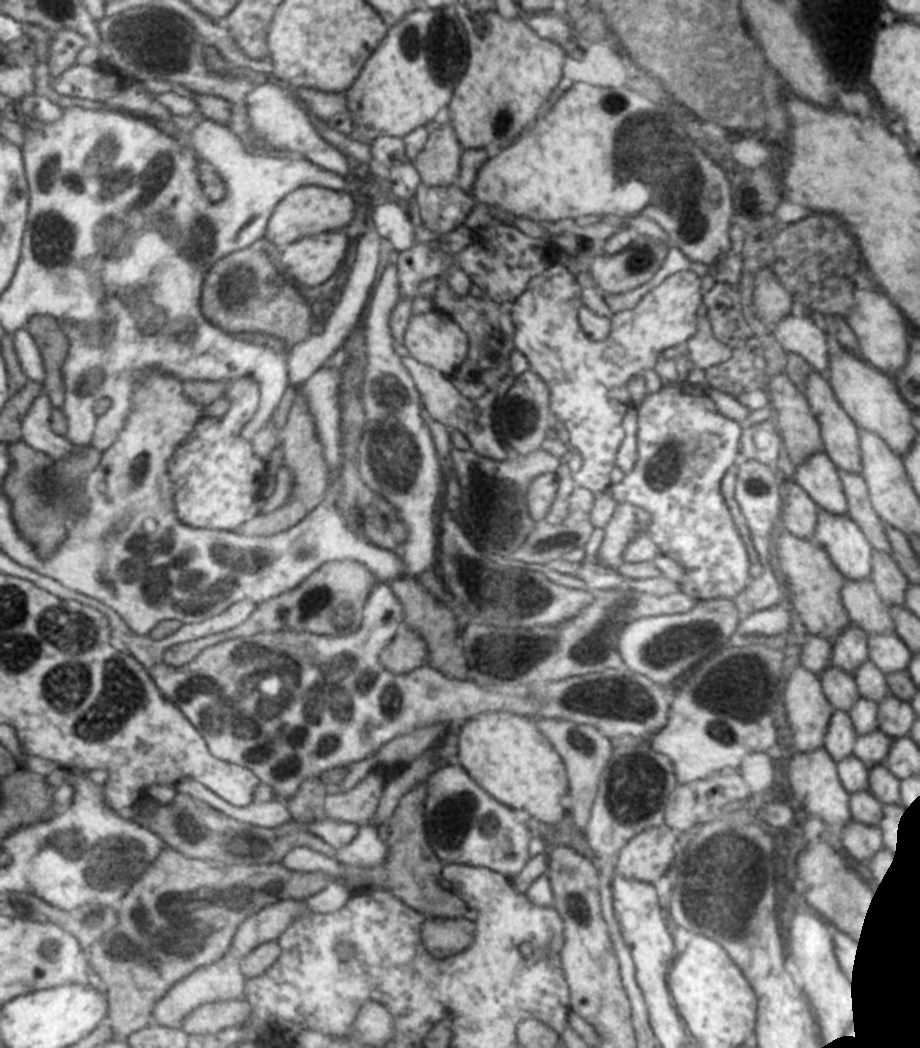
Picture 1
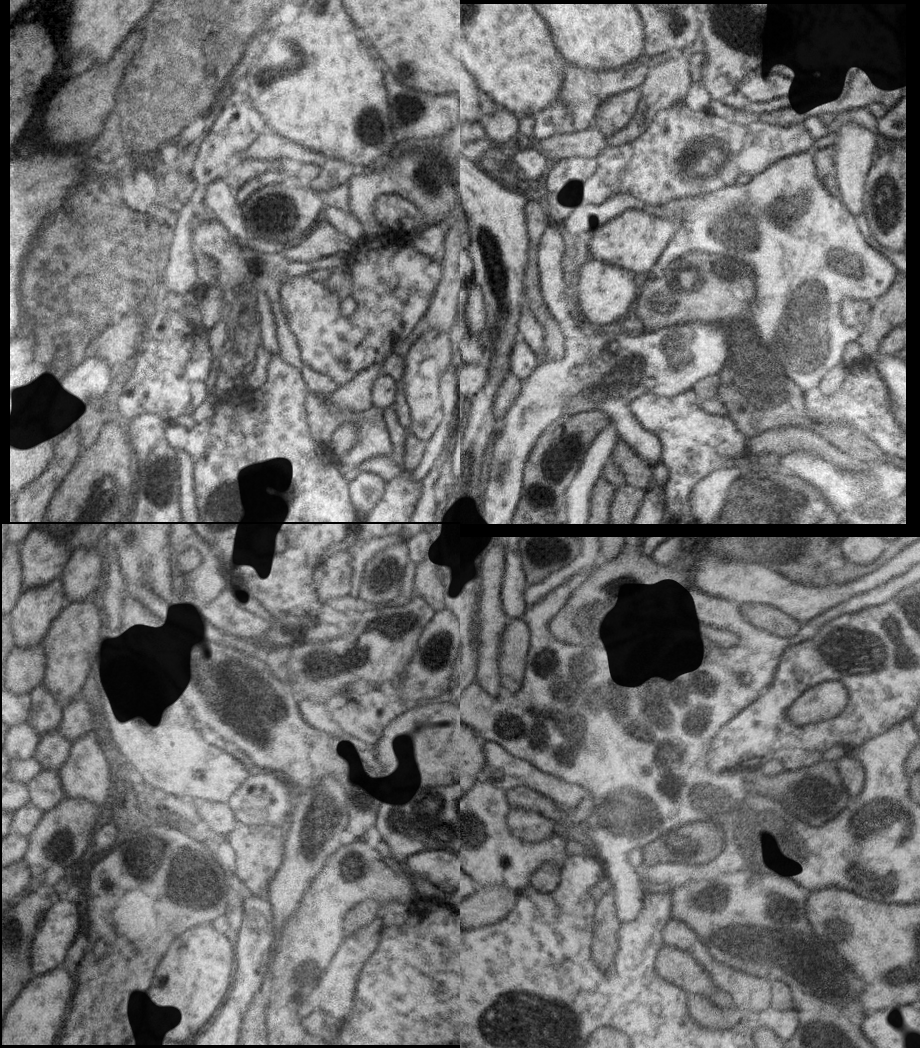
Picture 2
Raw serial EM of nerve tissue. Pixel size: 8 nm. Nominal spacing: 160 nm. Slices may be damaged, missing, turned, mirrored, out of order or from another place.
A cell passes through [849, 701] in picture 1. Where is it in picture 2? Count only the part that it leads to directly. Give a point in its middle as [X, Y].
[54, 749]

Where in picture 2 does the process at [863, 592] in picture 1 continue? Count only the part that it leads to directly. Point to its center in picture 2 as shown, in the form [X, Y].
[25, 669]

